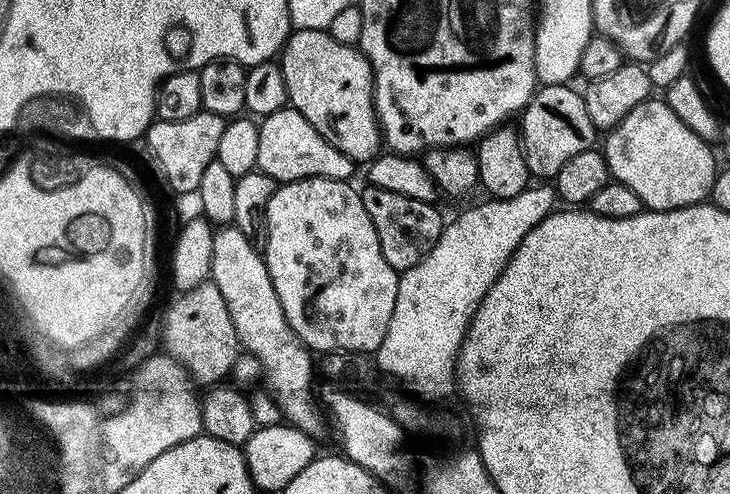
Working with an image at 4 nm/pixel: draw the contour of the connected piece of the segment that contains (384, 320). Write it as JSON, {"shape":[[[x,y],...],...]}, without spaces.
{"shape":[[[307,177],[305,180],[289,180],[281,183],[270,198],[268,209],[264,212],[266,235],[263,237],[262,255],[270,270],[270,278],[274,282],[274,290],[278,290],[278,302],[282,302],[282,310],[286,314],[286,322],[298,334],[298,338],[313,353],[329,352],[366,352],[375,353],[386,338],[386,330],[390,326],[390,318],[394,314],[394,302],[398,298],[400,273],[386,262],[382,255],[382,246],[378,246],[378,230],[374,230],[374,222],[370,222],[370,214],[366,214],[366,206],[362,206],[362,198],[357,189],[352,189],[348,180],[335,180],[332,177]]]}

